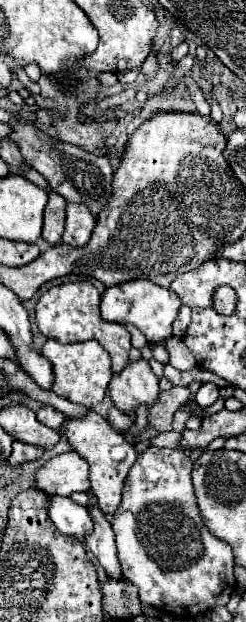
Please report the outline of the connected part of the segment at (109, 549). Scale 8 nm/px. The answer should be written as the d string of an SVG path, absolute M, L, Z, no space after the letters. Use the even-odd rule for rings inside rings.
M97 507L93 509L91 519L93 519L95 527L93 527L93 533L85 537L85 547L97 557L97 561L101 563L101 567L109 579L123 579L119 559L117 559L115 535L113 535L111 525L107 523L101 509L97 509Z

